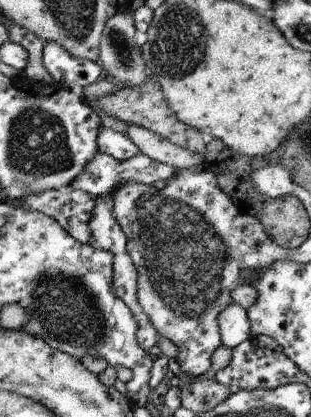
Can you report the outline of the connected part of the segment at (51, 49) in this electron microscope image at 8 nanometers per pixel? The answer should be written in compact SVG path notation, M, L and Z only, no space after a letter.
M55 41L44 44L42 59L43 67L53 77L54 83L67 85L69 89L80 90L87 87L105 73L99 62L77 59Z

